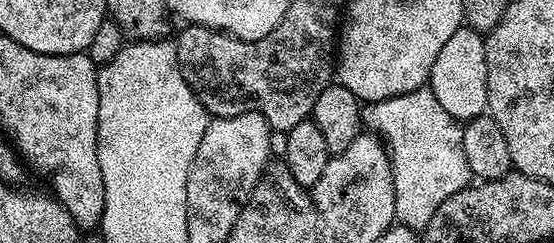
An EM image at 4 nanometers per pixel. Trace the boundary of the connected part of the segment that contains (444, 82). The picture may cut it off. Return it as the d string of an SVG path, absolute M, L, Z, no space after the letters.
M463 26L448 38L447 44L440 50L439 57L432 68L432 74L428 86L436 100L448 114L452 114L455 120L465 122L474 120L475 117L483 115L487 109L487 58L484 55L486 49L485 37L469 26Z

